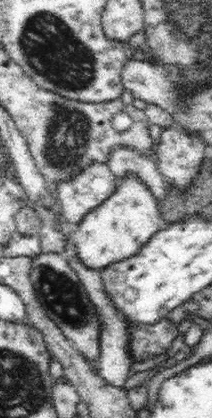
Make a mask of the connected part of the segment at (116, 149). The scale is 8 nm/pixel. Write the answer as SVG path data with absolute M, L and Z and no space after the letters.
M113 145L110 148L106 164L117 178L125 176L128 172L136 172L150 186L154 197L160 201L168 193L168 189L164 188L163 177L156 169L154 158L146 156L142 150L138 150L134 146Z

